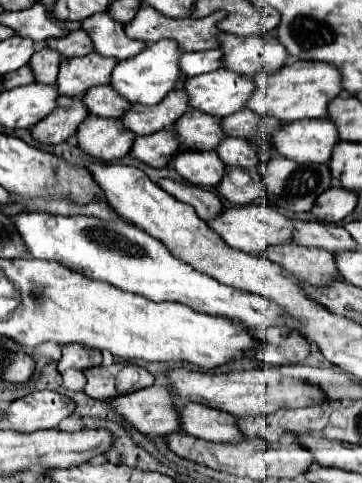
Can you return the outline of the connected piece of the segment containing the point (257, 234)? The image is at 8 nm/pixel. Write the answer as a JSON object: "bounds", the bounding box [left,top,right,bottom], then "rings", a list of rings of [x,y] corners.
{"bounds":[208,204,294,254],"rings":[[[248,204],[248,206],[232,206],[226,208],[218,218],[210,220],[208,224],[224,242],[232,248],[238,248],[248,254],[258,254],[268,246],[278,246],[278,244],[288,244],[294,242],[294,224],[288,216],[276,212],[270,206],[258,206],[258,204]]]}

